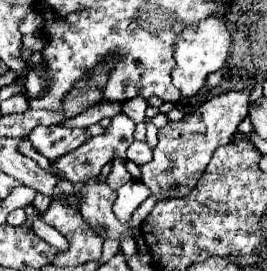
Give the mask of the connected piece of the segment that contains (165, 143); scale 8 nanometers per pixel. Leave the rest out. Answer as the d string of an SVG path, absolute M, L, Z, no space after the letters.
M245 85L245 89L241 91L223 93L203 103L199 111L195 111L193 115L187 115L181 121L169 121L165 127L159 129L159 143L153 149L153 161L149 161L147 165L139 165L141 183L151 189L151 195L161 195L171 187L189 187L171 193L173 199L187 197L191 193L199 177L205 173L205 167L211 161L215 149L231 143L233 135L237 133L237 125L247 117L249 93L251 93L249 85Z

